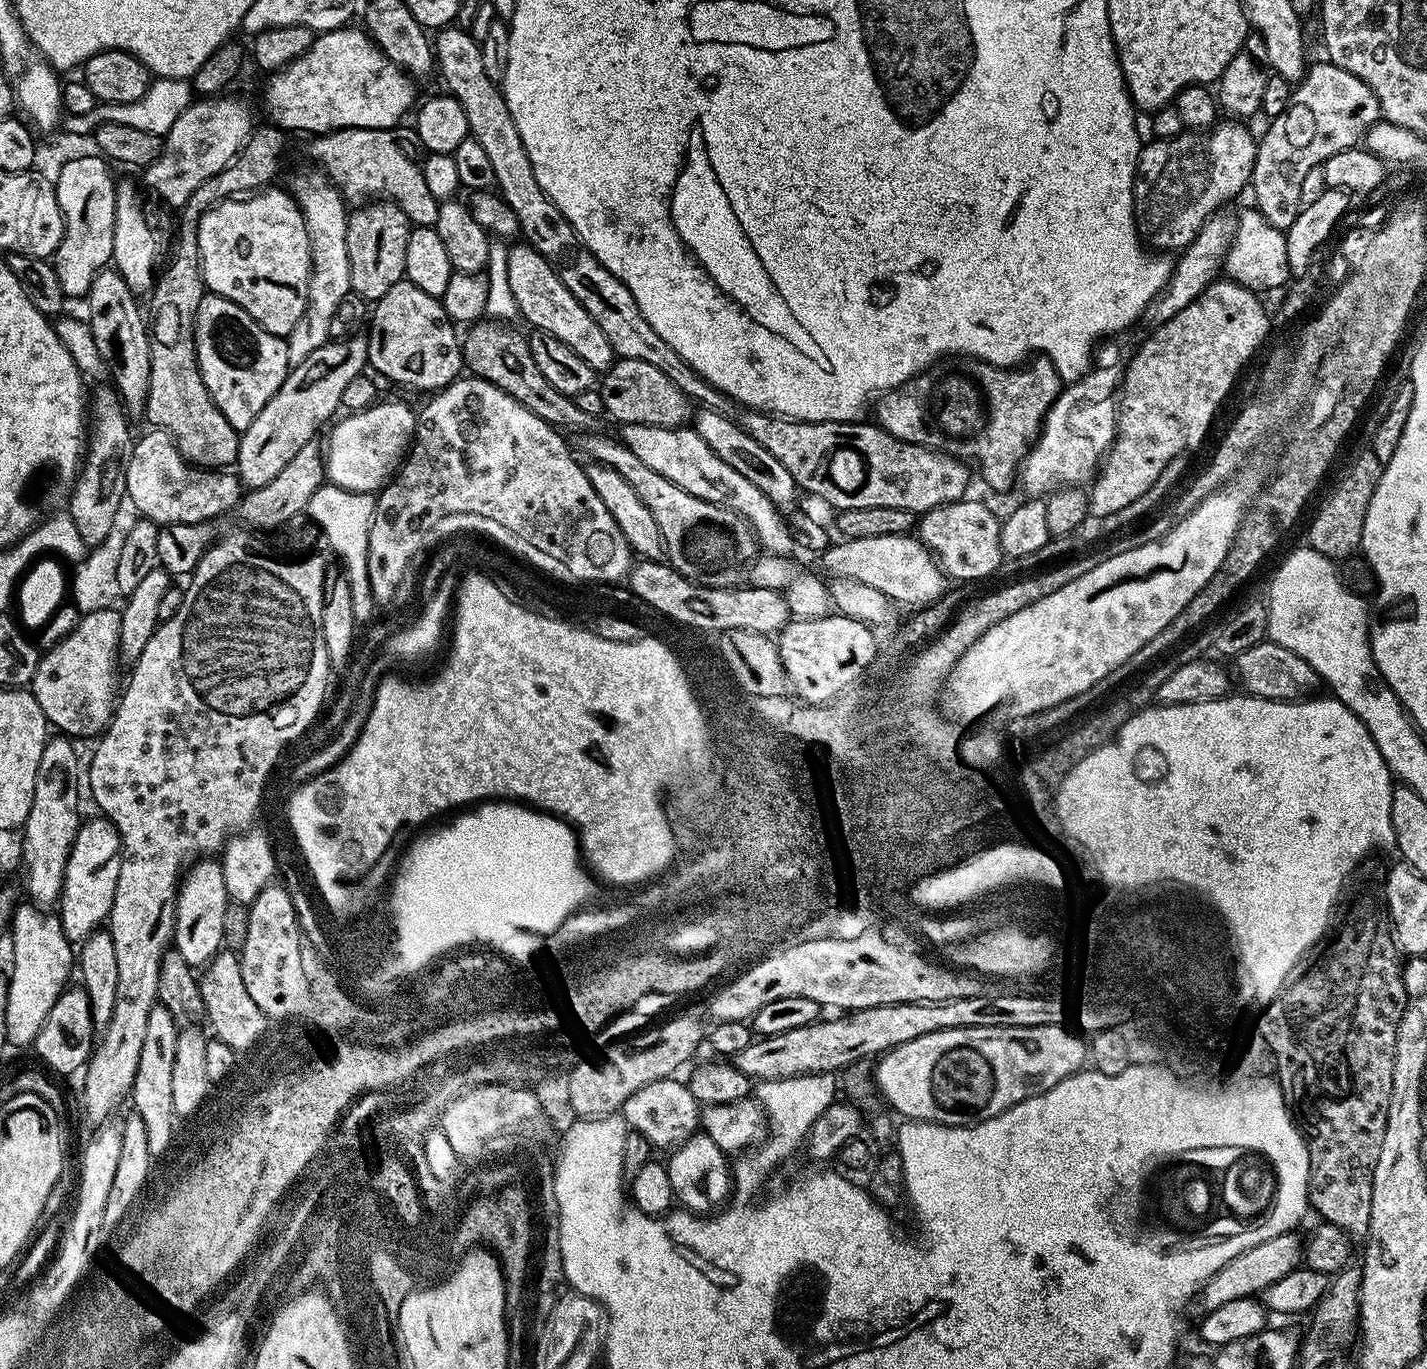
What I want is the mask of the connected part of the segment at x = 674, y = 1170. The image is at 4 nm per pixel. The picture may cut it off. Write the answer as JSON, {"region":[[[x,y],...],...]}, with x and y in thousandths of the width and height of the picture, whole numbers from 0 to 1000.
{"region":[[[494,828],[483,829],[473,836],[470,841],[471,845],[467,847],[467,852],[471,873],[475,879],[485,887],[496,887],[504,883],[514,867],[512,849],[510,852],[511,845],[508,841]]]}

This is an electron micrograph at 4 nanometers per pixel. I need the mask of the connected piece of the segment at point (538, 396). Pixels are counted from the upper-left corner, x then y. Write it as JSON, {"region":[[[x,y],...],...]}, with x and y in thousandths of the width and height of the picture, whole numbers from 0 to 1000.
{"region":[[[336,234],[327,239],[328,243],[324,245],[323,249],[323,262],[327,271],[329,269],[330,271],[329,272],[334,277],[343,278],[353,287],[357,288],[362,293],[366,294],[376,305],[380,305],[388,312],[399,311],[406,313],[406,315],[408,316],[418,315],[420,311],[420,305],[409,302],[404,296],[403,291],[394,288],[393,286],[388,285],[388,282],[386,282],[385,279],[381,275],[380,270],[377,270],[377,266],[371,257],[369,246],[356,239],[357,238],[345,234]]]}

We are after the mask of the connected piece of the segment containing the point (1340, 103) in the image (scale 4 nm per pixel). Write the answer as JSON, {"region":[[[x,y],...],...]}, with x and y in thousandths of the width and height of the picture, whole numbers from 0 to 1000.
{"region":[[[927,46],[922,47],[920,50],[919,47],[916,50],[913,58],[905,65],[905,74],[901,77],[901,80],[898,80],[898,83],[888,88],[889,94],[886,95],[886,100],[882,100],[880,107],[876,140],[880,142],[879,151],[887,159],[887,162],[898,168],[903,167],[911,156],[912,150],[910,142],[912,140],[913,131],[918,126],[919,123],[930,121],[935,112],[951,107],[959,94],[968,87],[966,72],[963,66],[960,66],[960,63],[954,60],[954,57],[940,51],[937,47]]]}

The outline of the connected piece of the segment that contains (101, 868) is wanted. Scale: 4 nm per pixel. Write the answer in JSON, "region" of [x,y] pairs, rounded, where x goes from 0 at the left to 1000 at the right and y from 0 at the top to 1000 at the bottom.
{"region":[[[74,598],[60,600],[53,611],[49,629],[49,652],[50,649],[50,669],[44,670],[44,676],[48,685],[50,688],[58,688],[75,673],[80,650],[83,647],[83,636],[84,635],[83,622],[85,619],[84,608]]]}

